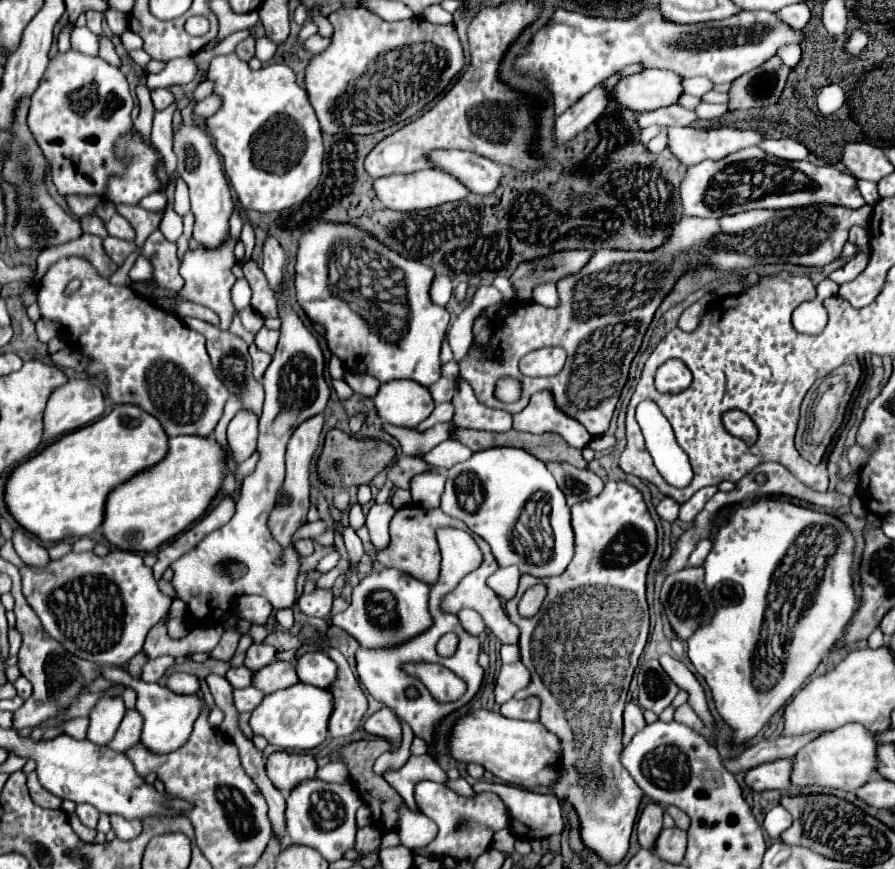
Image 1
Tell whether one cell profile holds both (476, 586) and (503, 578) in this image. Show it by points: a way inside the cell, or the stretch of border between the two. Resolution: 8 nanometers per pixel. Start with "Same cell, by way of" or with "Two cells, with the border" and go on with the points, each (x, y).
Two cells, with the border (499, 567), (499, 569), (488, 579), (487, 584), (496, 592), (496, 595), (498, 595), (498, 597), (501, 598), (502, 601), (504, 601)

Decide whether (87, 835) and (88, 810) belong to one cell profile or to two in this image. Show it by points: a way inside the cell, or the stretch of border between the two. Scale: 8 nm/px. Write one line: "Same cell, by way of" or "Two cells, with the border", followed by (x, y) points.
Two cells, with the border (75, 812), (78, 814), (80, 821), (86, 827), (89, 827), (90, 829), (97, 829)

